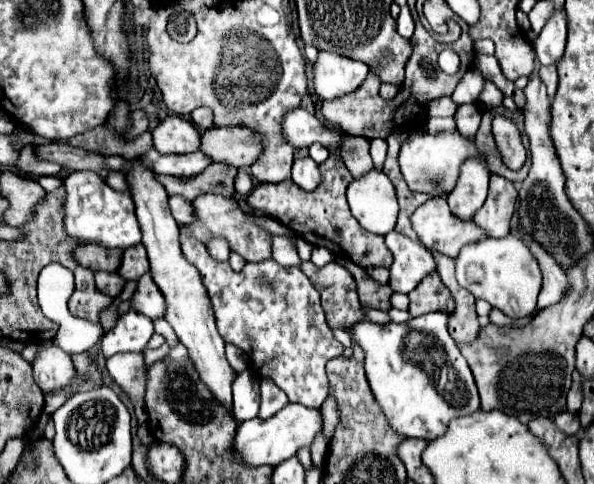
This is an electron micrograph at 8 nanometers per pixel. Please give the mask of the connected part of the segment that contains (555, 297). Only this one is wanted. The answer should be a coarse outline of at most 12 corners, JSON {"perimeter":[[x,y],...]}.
{"perimeter":[[517,225],[513,235],[521,237],[537,257],[543,271],[539,305],[545,309],[559,303],[569,291],[565,271],[541,245]]}

